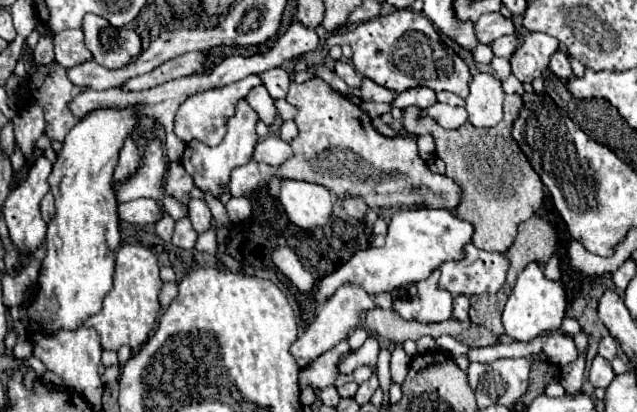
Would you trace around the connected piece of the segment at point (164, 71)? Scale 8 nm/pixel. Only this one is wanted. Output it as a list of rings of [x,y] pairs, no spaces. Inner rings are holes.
[[[192,51],[192,53],[184,53],[182,57],[174,57],[166,63],[162,63],[158,69],[152,69],[150,73],[132,77],[130,81],[122,83],[122,91],[144,91],[156,85],[162,85],[166,81],[178,79],[178,77],[188,77],[192,73],[202,71],[206,63],[206,57],[202,57],[200,51]]]

